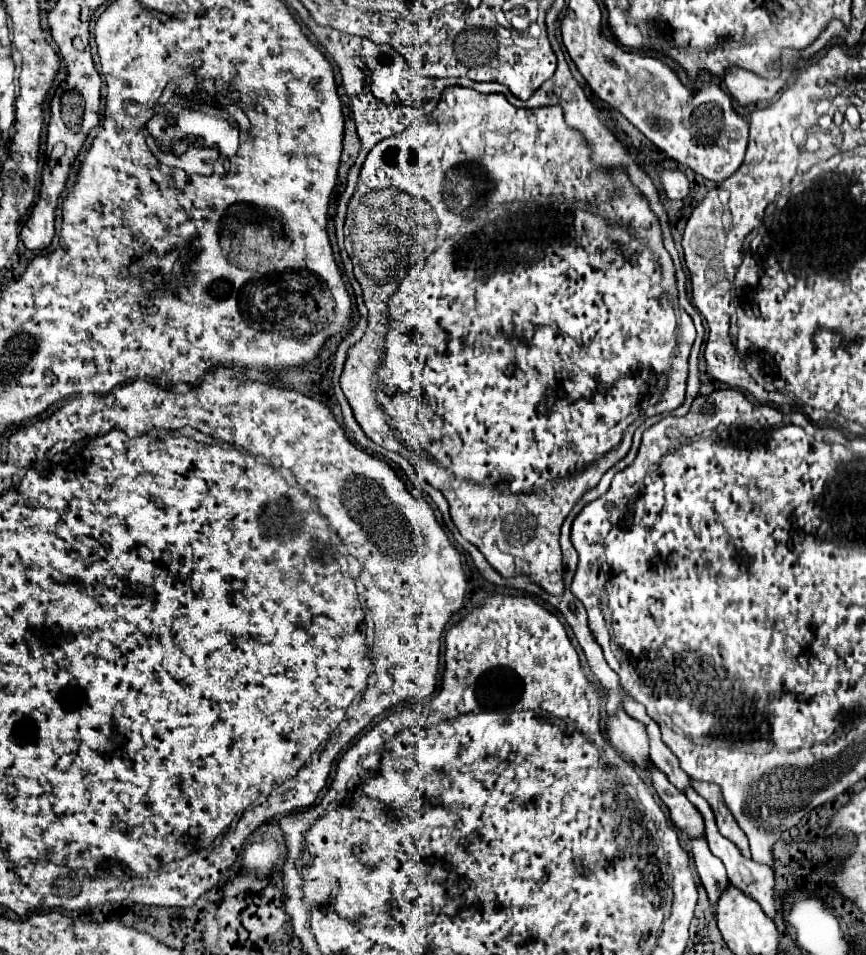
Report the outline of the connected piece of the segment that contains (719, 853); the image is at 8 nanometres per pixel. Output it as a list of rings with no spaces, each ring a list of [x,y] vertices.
[[[685,788],[685,796],[689,798],[691,804],[695,804],[695,808],[701,812],[703,820],[705,820],[705,836],[709,842],[709,850],[713,852],[713,856],[717,856],[725,868],[727,868],[727,876],[729,882],[733,886],[737,886],[739,890],[743,890],[747,896],[751,896],[753,900],[757,900],[757,904],[763,908],[763,912],[773,918],[775,916],[775,892],[773,892],[773,870],[767,868],[765,864],[755,864],[753,858],[745,858],[739,848],[735,848],[735,844],[731,844],[731,840],[727,840],[725,836],[719,834],[719,828],[715,828],[715,816],[711,816],[711,808],[707,804],[707,800],[703,800],[693,788]]]

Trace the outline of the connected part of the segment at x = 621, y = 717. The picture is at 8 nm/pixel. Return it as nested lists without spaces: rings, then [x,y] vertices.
[[[619,708],[615,716],[607,716],[607,738],[619,752],[629,756],[637,766],[645,768],[649,760],[649,742],[645,728],[641,722],[627,716],[623,708]]]

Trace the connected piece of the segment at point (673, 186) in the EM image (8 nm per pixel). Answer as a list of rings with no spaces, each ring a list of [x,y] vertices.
[[[663,168],[659,174],[661,186],[665,190],[665,196],[669,200],[683,200],[689,194],[689,180],[681,170],[671,170],[671,168]]]

